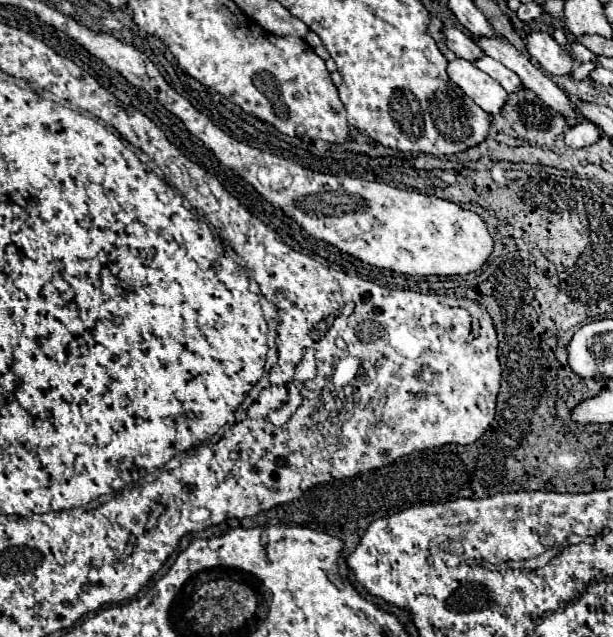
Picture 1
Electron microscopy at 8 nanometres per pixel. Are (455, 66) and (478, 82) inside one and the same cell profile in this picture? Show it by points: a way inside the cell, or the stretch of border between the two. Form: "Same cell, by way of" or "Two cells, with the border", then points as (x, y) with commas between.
Same cell, by way of (468, 71)

